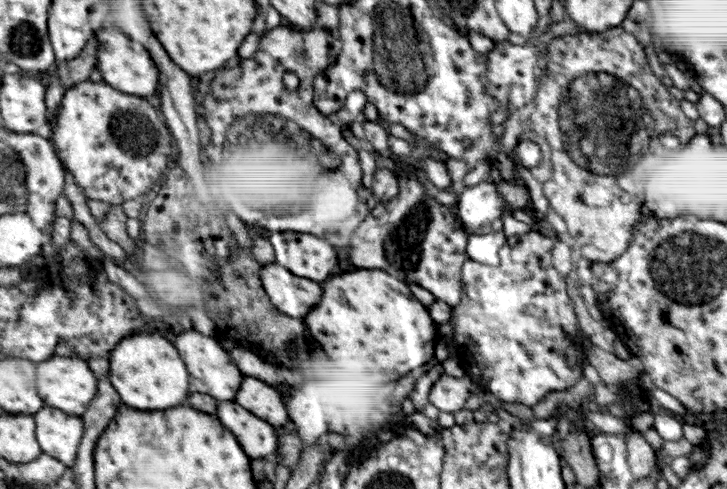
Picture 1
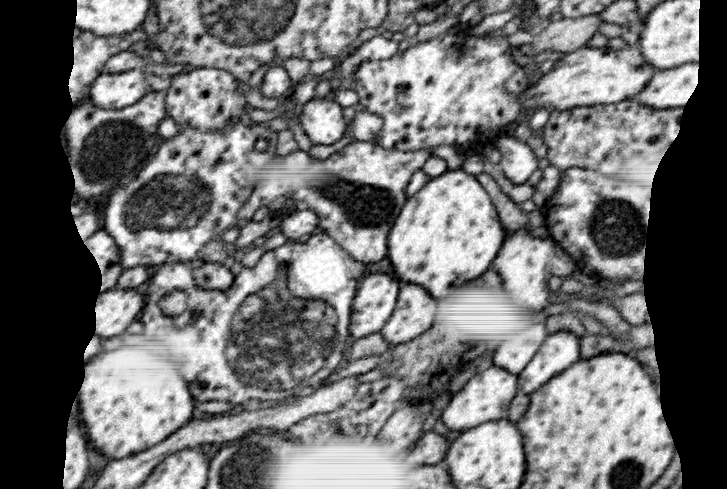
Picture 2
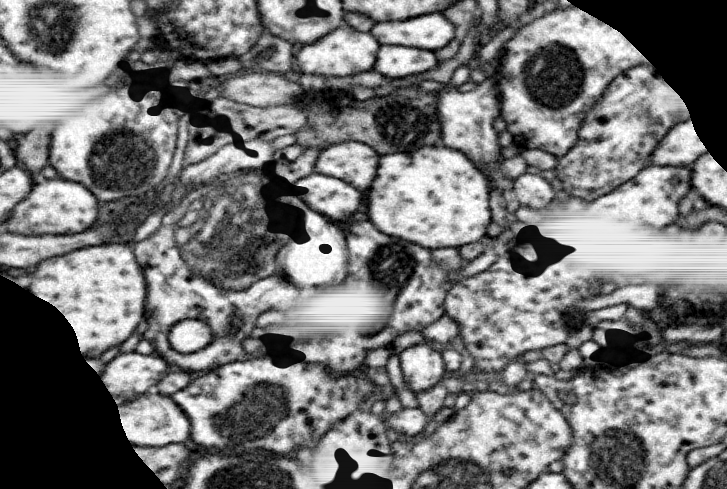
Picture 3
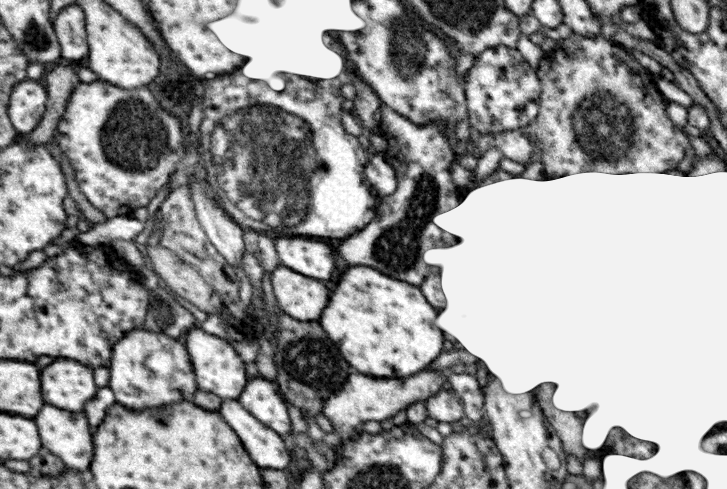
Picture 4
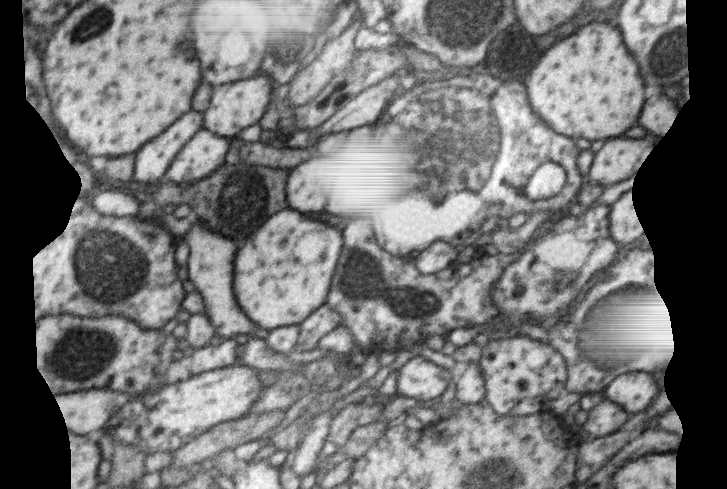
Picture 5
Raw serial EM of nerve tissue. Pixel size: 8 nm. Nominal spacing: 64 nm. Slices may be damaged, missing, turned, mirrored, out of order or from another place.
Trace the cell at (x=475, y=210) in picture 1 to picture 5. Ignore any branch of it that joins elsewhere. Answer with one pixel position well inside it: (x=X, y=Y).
(x=421, y=380)

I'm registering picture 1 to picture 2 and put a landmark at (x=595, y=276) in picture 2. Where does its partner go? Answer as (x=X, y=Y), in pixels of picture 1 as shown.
(x=336, y=476)

